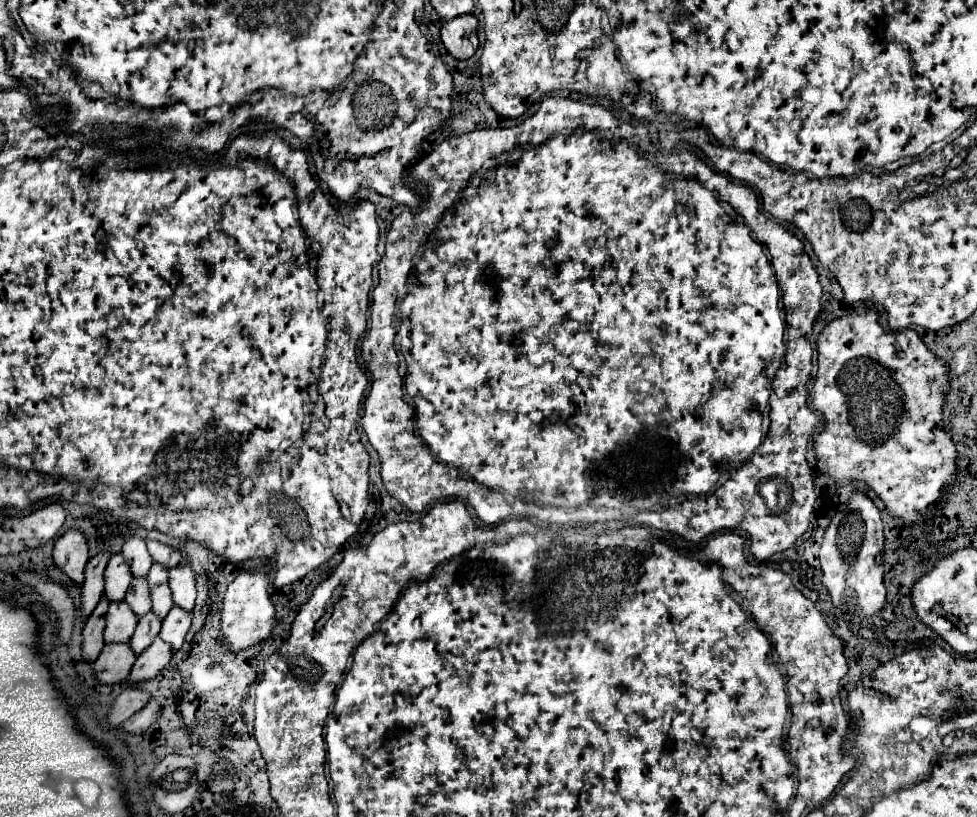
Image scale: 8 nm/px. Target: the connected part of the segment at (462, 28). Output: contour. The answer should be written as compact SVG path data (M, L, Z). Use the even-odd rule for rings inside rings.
M474 14L456 16L454 20L448 20L442 26L442 42L446 50L458 58L470 58L474 56L478 48L478 18Z

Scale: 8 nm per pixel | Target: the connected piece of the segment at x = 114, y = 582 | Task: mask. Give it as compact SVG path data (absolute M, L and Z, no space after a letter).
M114 554L110 564L108 564L108 570L106 570L106 590L104 590L104 594L108 594L110 600L124 598L132 578L134 578L132 570L126 564L124 556L122 554Z

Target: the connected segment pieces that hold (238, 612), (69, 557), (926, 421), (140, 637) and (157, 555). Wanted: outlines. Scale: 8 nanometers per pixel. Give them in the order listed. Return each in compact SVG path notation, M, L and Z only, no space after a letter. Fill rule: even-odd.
M240 572L236 576L236 580L228 586L226 596L224 596L224 610L222 610L222 636L228 642L228 648L232 652L240 652L246 650L258 642L262 642L274 622L276 622L276 606L270 600L270 592L268 592L268 584L270 578L264 572Z
M66 530L54 544L54 562L76 584L84 582L84 566L88 562L88 542L82 530Z
M858 308L854 310L852 314L848 316L842 316L842 318L836 318L832 320L818 336L816 340L816 346L818 346L818 378L816 378L816 384L812 388L812 404L816 410L820 410L824 414L824 430L816 436L814 440L814 458L818 462L818 470L822 474L826 474L828 478L832 478L834 482L840 482L840 484L846 484L850 480L856 480L856 482L864 482L868 488L872 488L878 498L884 502L888 514L892 518L898 518L904 522L904 526L912 526L912 524L926 524L932 516L932 510L940 504L942 496L944 496L944 490L946 486L952 486L958 476L956 476L956 460L958 460L958 450L956 450L956 444L952 442L952 436L946 434L944 430L944 414L942 414L942 406L944 406L944 400L950 392L950 378L948 378L948 366L946 362L942 362L940 358L936 358L932 354L932 350L926 348L926 344L920 340L920 336L914 332L914 330L902 330L902 332L886 332L880 322L878 322L878 310L876 308ZM856 358L870 358L872 362L878 362L880 366L884 366L886 370L846 370L846 364L850 360L856 360Z
M150 610L146 616L138 620L136 632L130 638L132 650L136 650L136 654L142 654L152 644L152 640L160 634L160 630L162 630L162 618Z
M148 540L148 550L152 554L152 560L164 564L166 568L176 566L180 562L180 558L182 558L182 552L178 548L172 548L172 546L162 544L158 540Z

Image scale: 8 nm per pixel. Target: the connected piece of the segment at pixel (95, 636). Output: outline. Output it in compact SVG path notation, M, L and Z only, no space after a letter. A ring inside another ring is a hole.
M102 594L98 606L94 608L94 612L88 616L88 622L84 626L84 644L82 644L82 650L84 650L84 656L86 660L94 662L100 654L100 650L104 648L104 626L106 626L106 610L110 606L110 600Z

